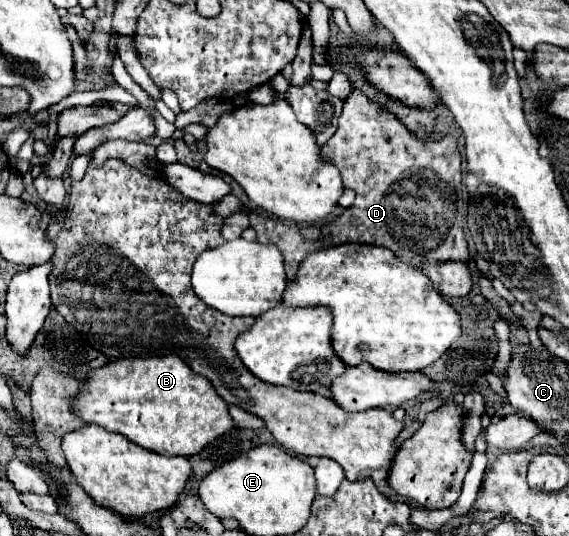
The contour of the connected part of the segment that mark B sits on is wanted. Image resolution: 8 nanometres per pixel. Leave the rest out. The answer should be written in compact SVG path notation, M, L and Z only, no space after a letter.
M176 354L112 360L88 378L74 402L74 412L84 422L100 424L146 450L166 456L198 454L212 440L232 430L228 404L218 398L208 378L194 374Z

